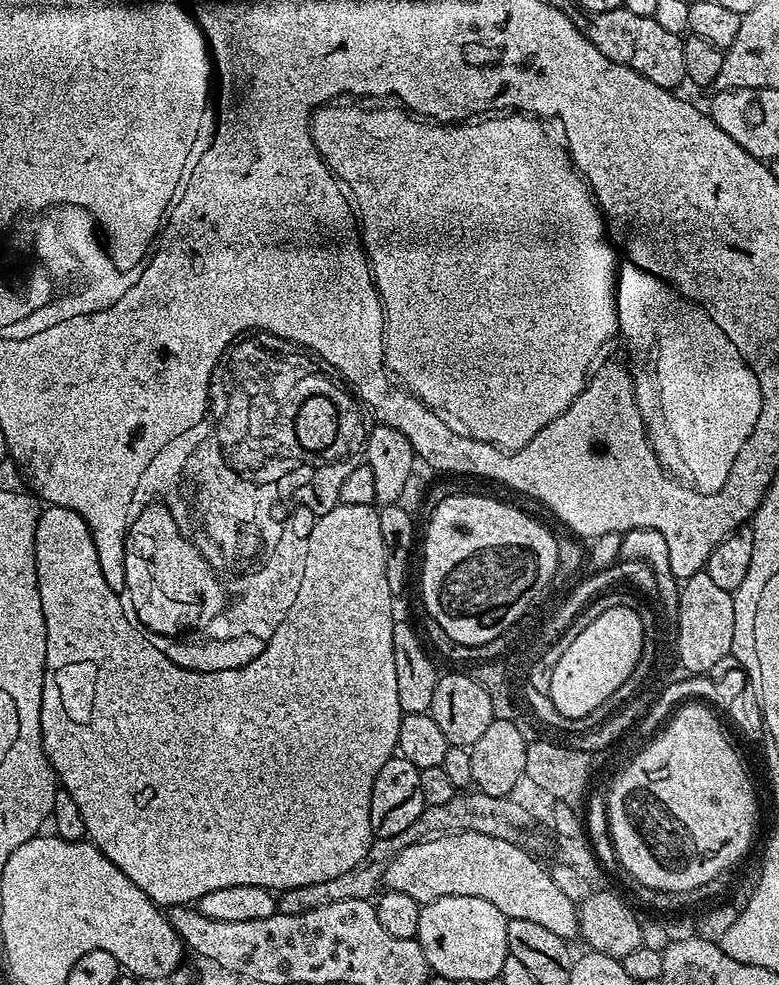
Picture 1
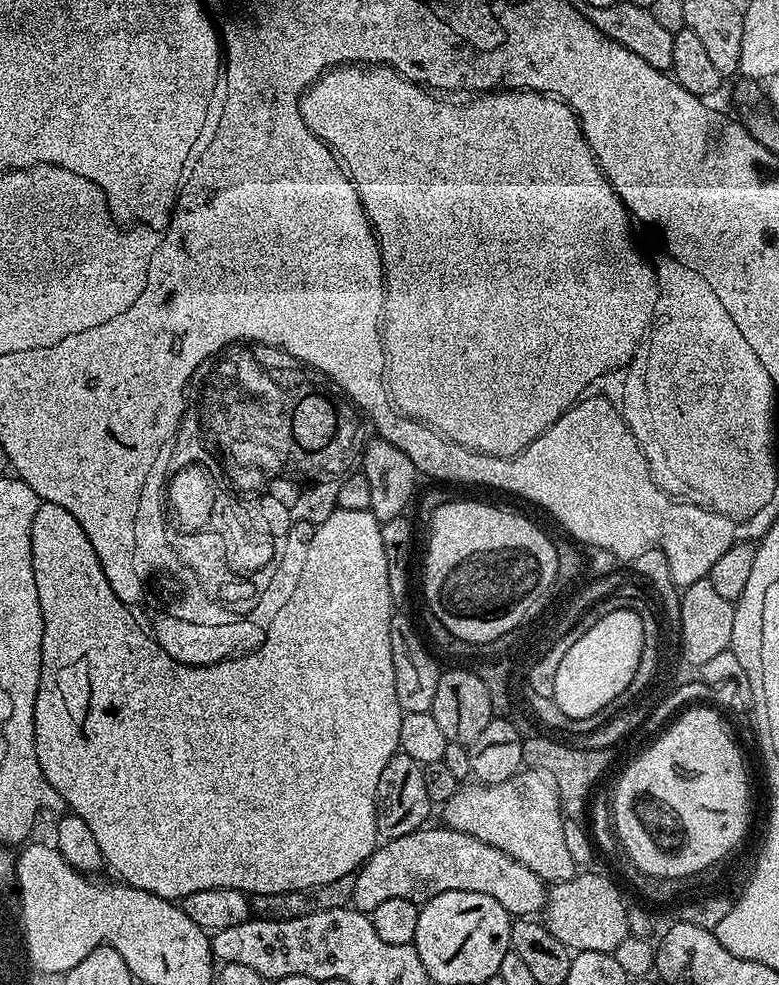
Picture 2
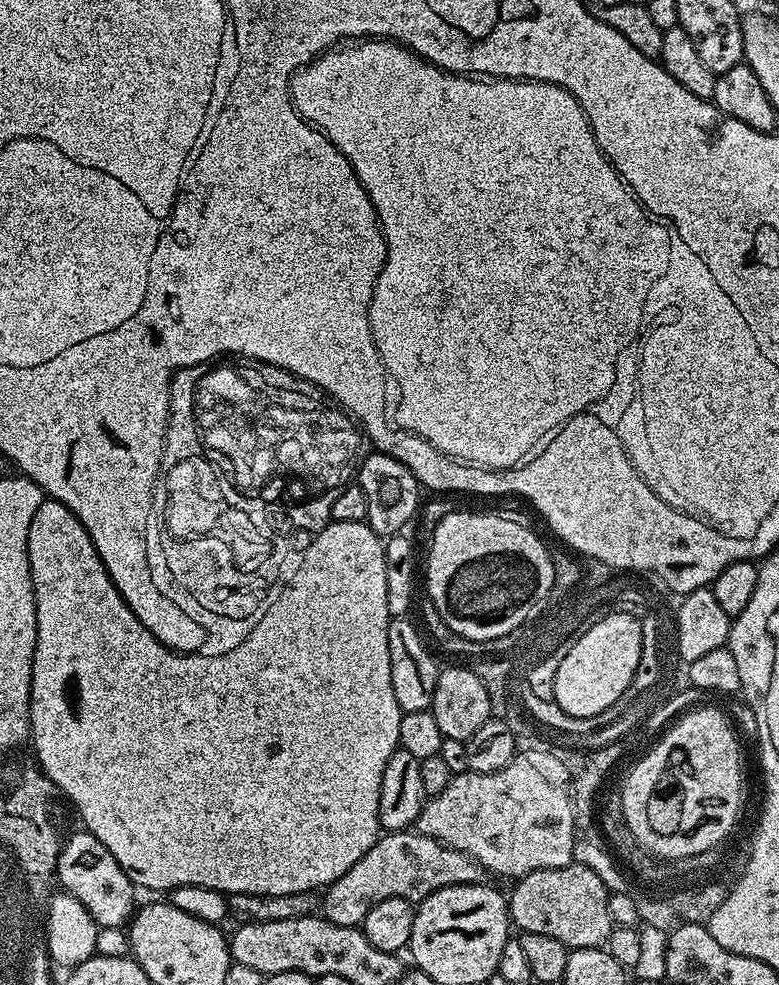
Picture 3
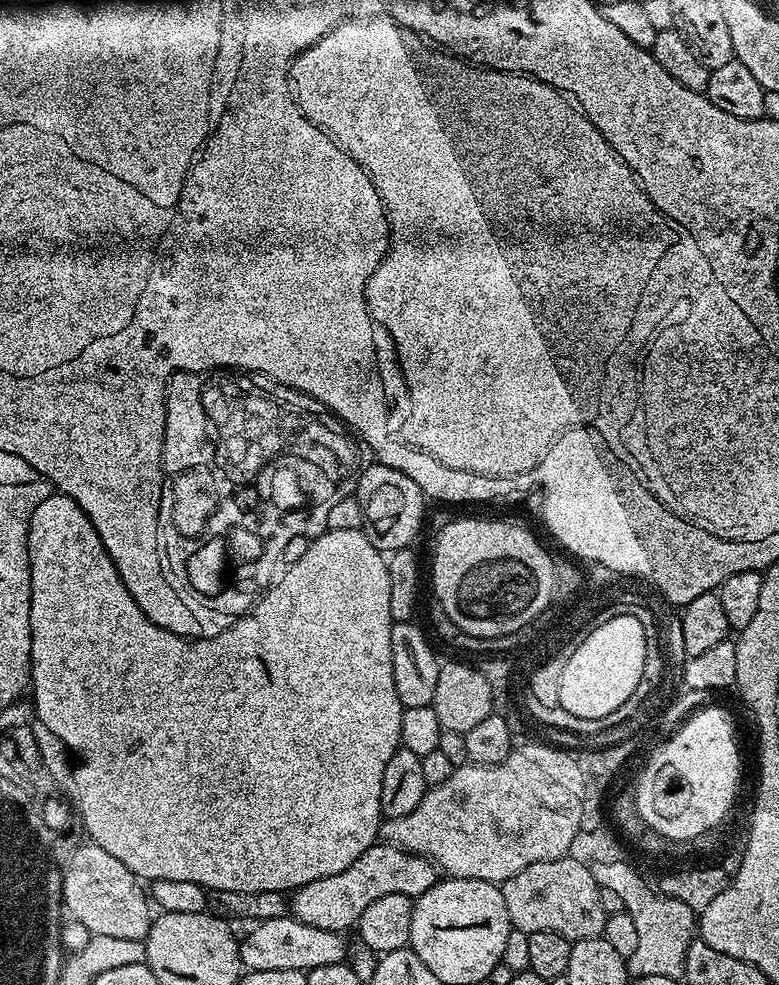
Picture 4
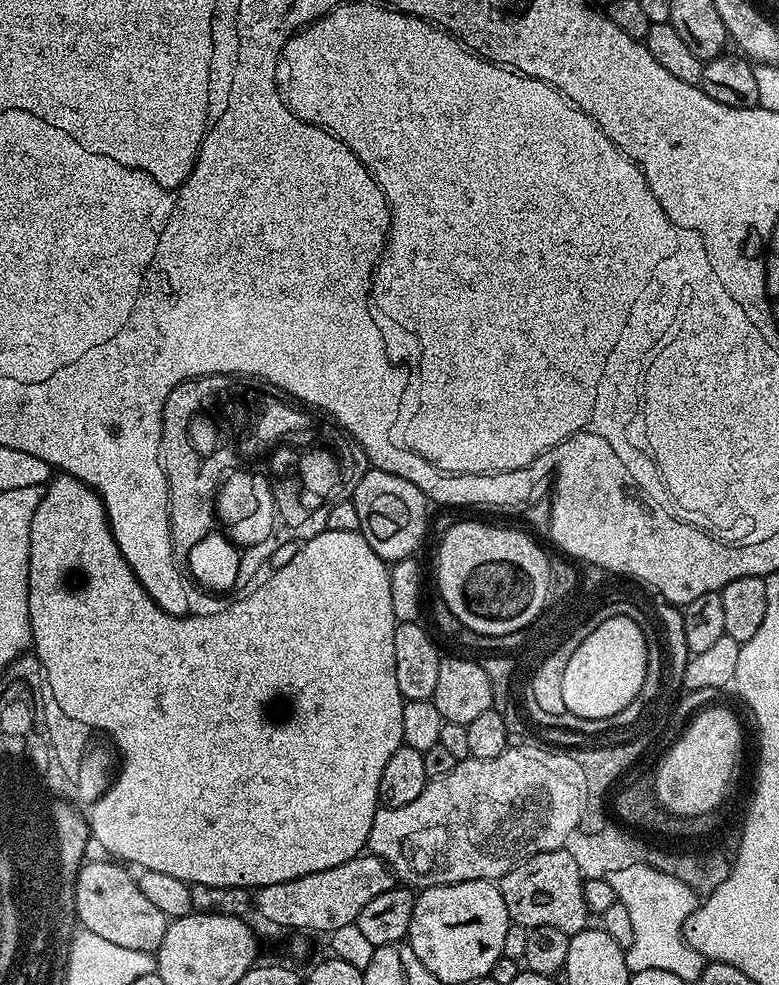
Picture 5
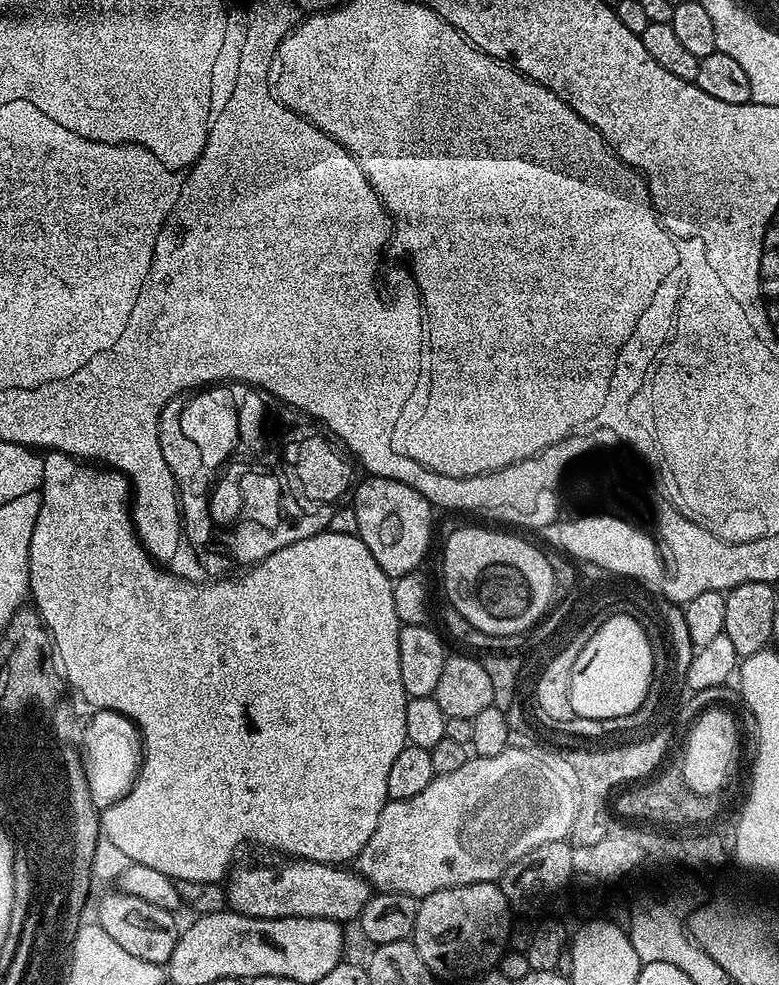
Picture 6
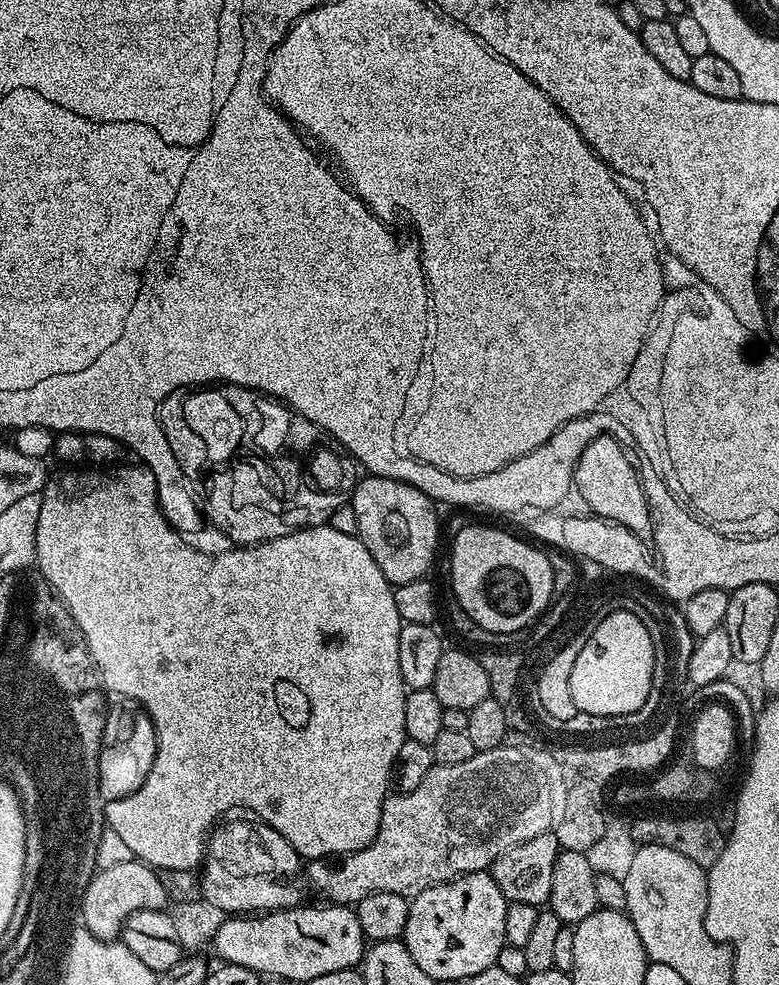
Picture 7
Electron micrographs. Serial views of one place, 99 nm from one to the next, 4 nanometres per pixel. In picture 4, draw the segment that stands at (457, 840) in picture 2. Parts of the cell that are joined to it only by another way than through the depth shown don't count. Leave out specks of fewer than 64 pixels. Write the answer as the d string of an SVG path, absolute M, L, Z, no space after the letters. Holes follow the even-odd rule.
M377 842L367 848L342 874L330 874L330 878L318 878L306 886L295 889L290 896L290 915L292 919L306 926L318 926L318 930L344 934L347 933L347 928L355 929L362 918L362 910L366 910L366 906L371 906L377 898L382 898L386 894L406 894L415 898L437 883L438 869L431 860L424 856L416 856L404 848L395 848L393 844Z

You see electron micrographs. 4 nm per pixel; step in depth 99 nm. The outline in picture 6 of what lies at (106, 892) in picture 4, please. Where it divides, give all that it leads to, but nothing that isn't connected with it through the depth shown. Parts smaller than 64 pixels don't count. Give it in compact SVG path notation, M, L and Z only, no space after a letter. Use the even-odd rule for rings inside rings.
M113 890L101 898L96 922L122 950L144 962L164 966L167 965L170 954L174 954L178 935L176 918L173 913L162 910L162 906L153 906L151 902L142 902L142 898L134 898L125 892Z

